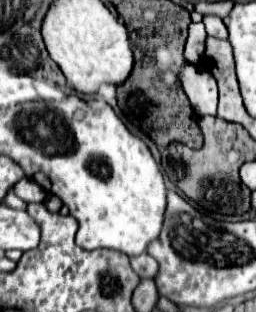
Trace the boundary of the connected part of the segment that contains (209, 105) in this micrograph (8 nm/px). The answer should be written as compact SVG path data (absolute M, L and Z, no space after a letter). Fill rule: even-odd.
M186 63L178 71L178 79L182 83L182 89L186 97L192 103L192 109L198 115L216 115L216 105L218 105L218 85L212 73L208 71L198 71L194 65Z

